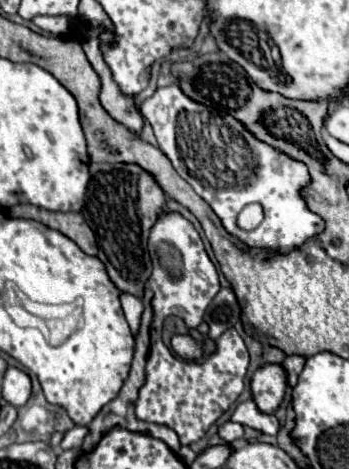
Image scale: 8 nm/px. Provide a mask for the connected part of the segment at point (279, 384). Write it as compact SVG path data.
M281 365L259 367L251 379L251 393L259 411L273 415L283 401L285 387L287 387L287 379Z

